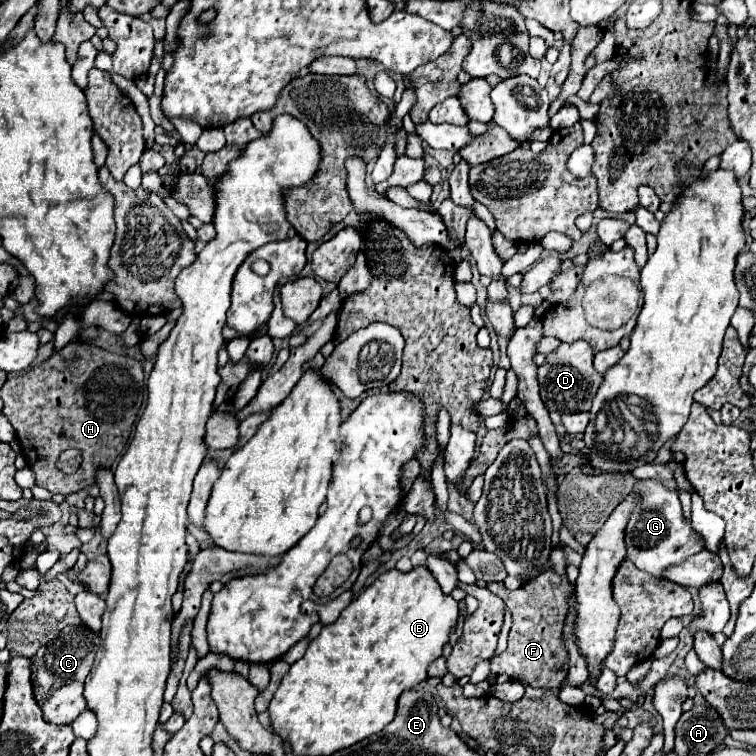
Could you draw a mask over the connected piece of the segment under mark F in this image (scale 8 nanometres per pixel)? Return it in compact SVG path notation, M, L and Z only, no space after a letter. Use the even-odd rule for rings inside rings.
M544 570L540 576L536 576L534 580L530 580L528 584L524 584L522 588L518 588L514 592L508 592L504 588L504 584L498 584L498 582L488 584L488 588L496 596L500 596L506 602L508 610L512 612L512 628L510 628L510 636L508 636L508 648L504 654L494 656L490 663L489 660L484 660L477 664L469 682L476 684L486 680L491 673L490 666L492 666L494 674L506 674L512 680L520 680L524 686L544 686L544 688L556 690L566 678L566 650L562 646L562 622L566 616L566 594L570 594L572 584L568 582L568 578L560 578L552 570Z

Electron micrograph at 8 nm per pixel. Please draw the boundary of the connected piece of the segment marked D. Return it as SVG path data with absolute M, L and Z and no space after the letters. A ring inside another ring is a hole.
M576 340L572 344L560 344L552 354L548 354L548 362L538 368L540 396L548 410L556 410L560 414L590 410L592 400L602 384L602 376L594 370L592 360L594 350L584 340Z

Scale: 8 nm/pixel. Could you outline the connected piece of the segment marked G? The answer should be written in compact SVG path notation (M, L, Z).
M638 480L634 484L634 490L638 490L638 494L642 494L642 506L638 506L638 510L634 510L634 514L630 516L630 522L626 526L626 548L628 548L628 558L634 562L636 568L648 572L654 578L662 578L662 572L674 564L684 562L688 556L694 556L698 552L704 550L704 540L702 536L692 528L692 522L684 518L682 512L682 504L678 500L678 492L676 490L666 490L658 480Z

